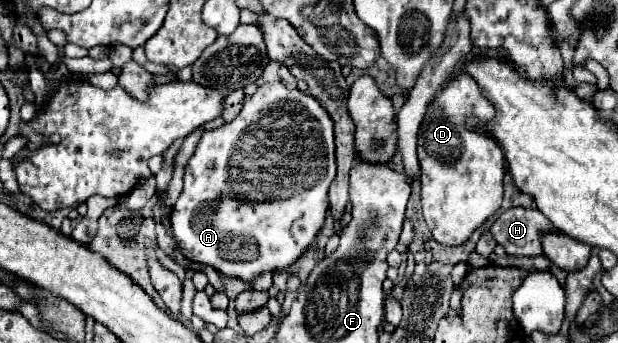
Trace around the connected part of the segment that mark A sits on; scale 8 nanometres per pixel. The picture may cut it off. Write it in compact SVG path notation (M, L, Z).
M280 81L278 83L266 83L266 85L258 87L258 91L252 97L244 97L242 111L230 123L224 123L222 127L206 131L202 135L194 155L190 157L190 161L184 167L184 189L182 189L182 193L180 193L180 197L178 197L176 205L174 205L174 209L172 209L172 215L170 215L172 233L174 233L174 237L176 237L178 245L180 245L180 251L184 253L186 259L206 263L206 265L218 269L220 273L224 273L226 277L242 279L244 283L252 283L262 273L274 273L274 271L284 271L284 269L292 267L312 247L312 243L320 235L320 229L322 229L322 225L326 221L326 213L330 209L328 187L332 185L334 177L336 177L334 123L332 123L330 115L326 113L326 109L312 95L300 93L298 89L288 89Z

